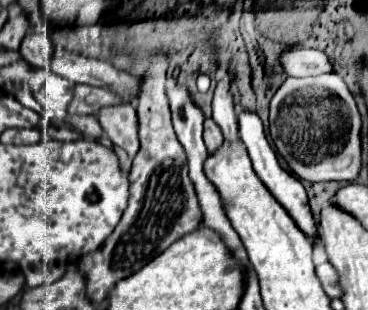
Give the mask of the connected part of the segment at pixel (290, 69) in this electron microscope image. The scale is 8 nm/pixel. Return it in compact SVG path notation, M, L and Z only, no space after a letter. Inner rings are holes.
M294 48L282 54L282 66L286 76L318 76L322 72L334 72L328 56L320 50Z

